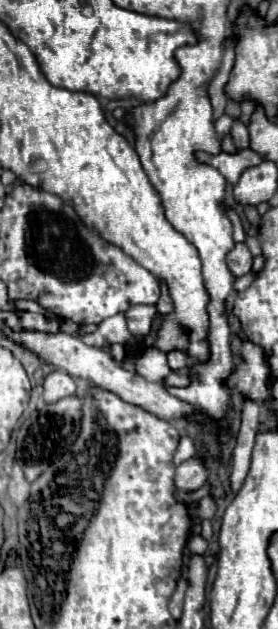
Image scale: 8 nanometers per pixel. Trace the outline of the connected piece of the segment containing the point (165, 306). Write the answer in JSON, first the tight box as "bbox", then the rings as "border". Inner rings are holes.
{"bbox":[156,282,172,316],"border":[[[160,282],[160,286],[162,286],[162,296],[160,296],[160,302],[158,302],[156,306],[158,306],[158,314],[162,316],[162,314],[172,312],[172,300],[170,300],[170,296],[168,296],[166,284],[164,284],[164,282]]]}

